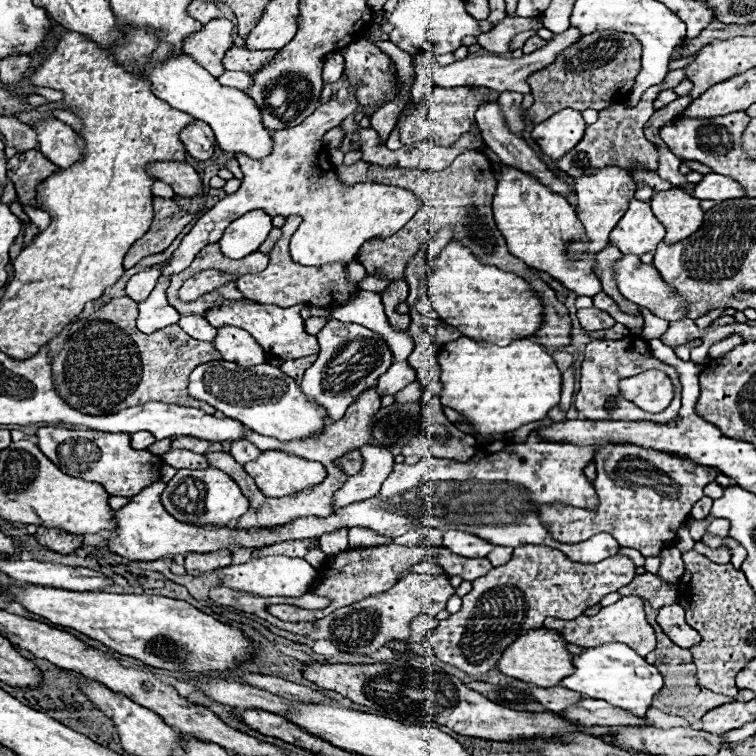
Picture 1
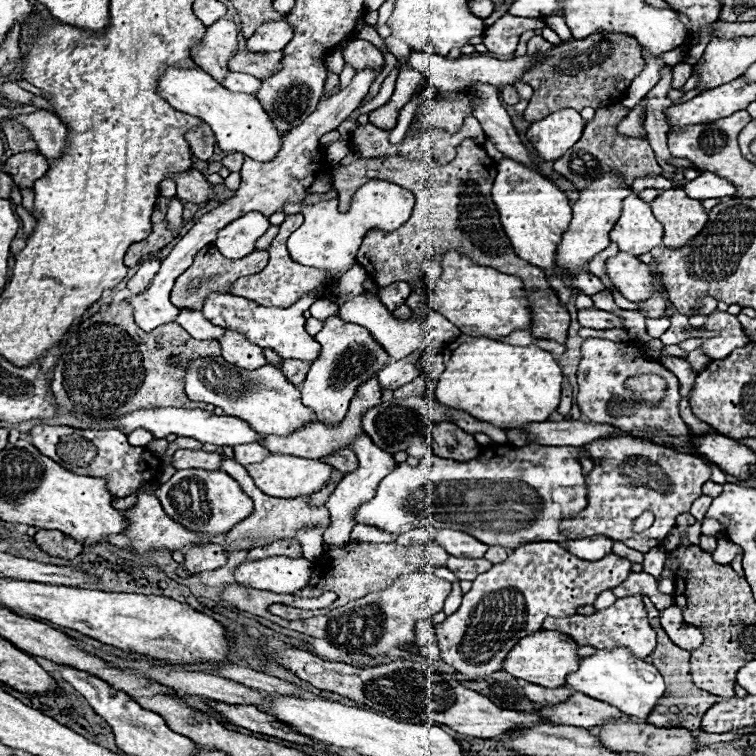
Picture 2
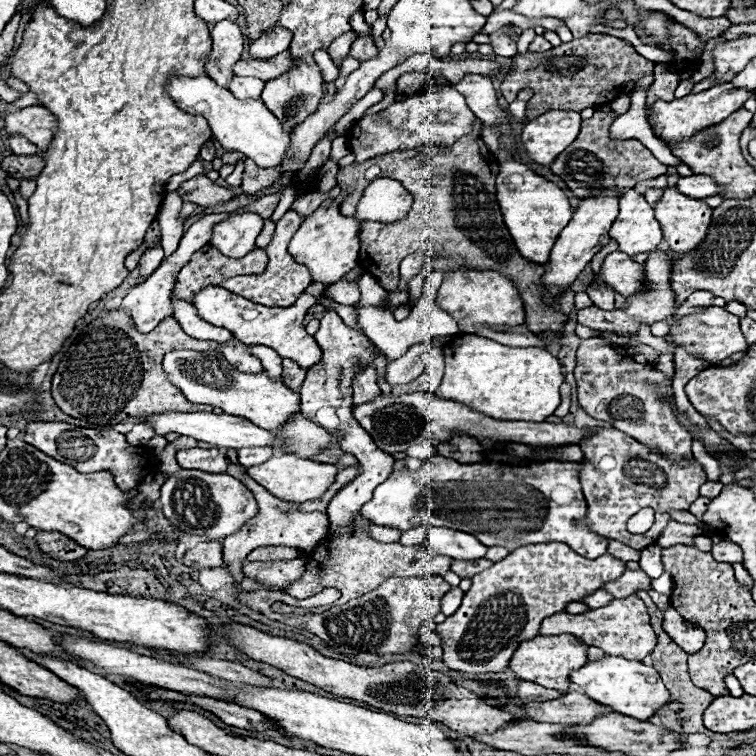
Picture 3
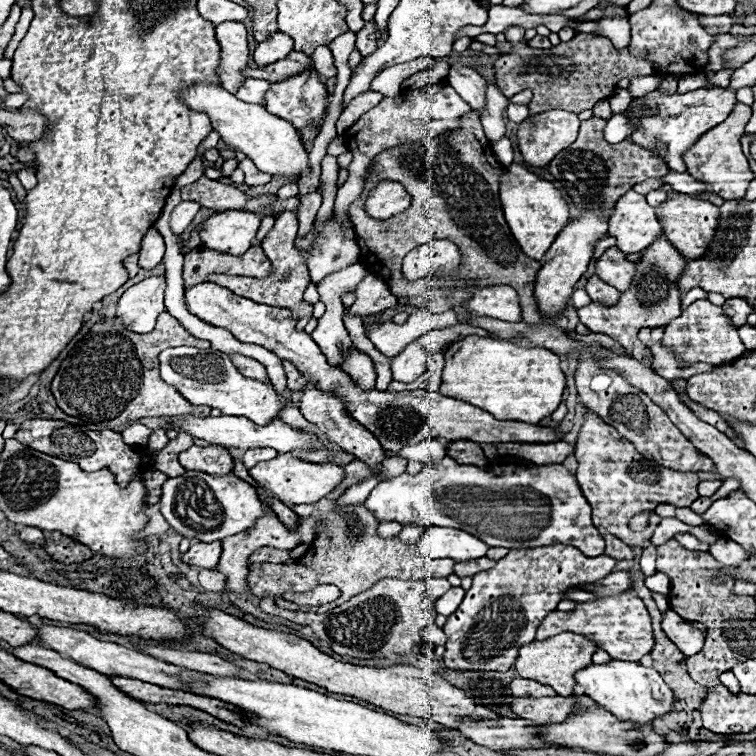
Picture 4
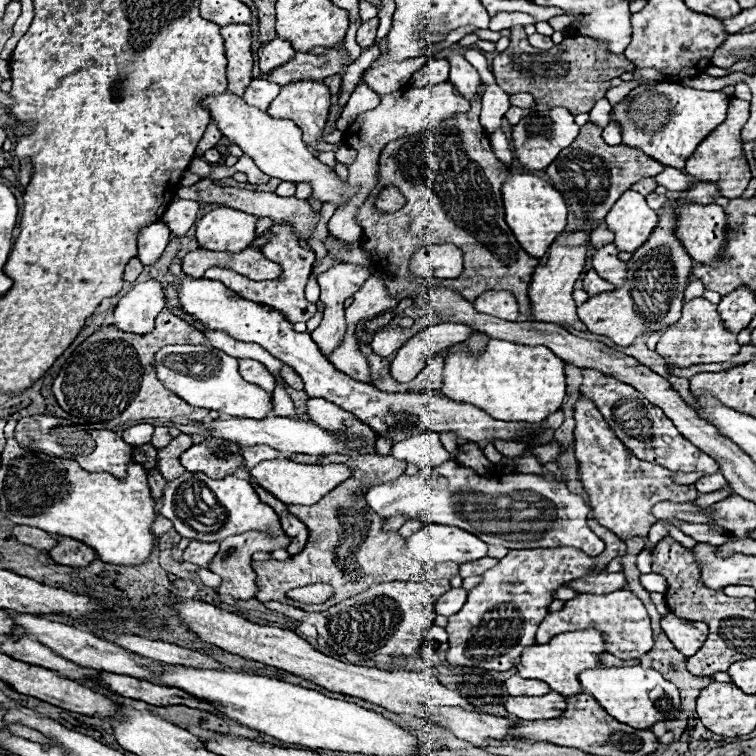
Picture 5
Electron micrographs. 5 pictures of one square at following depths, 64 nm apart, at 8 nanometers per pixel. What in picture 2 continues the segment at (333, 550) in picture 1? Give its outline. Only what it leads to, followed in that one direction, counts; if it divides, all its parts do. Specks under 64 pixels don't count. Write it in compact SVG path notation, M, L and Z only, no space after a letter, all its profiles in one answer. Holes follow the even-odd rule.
M362 436L360 440L356 440L354 444L350 444L350 450L354 450L354 452L358 454L360 466L358 466L358 470L350 472L346 478L342 478L342 482L338 484L338 492L340 492L340 494L334 494L334 492L332 492L330 498L328 498L328 502L326 502L326 508L330 510L330 516L332 516L332 524L330 524L330 528L326 528L326 532L324 532L324 536L322 536L322 540L324 540L322 546L324 546L324 548L338 548L338 544L348 544L348 542L350 542L350 530L352 530L352 526L354 526L354 522L352 522L354 510L356 510L362 502L372 500L372 496L374 496L380 480L382 480L388 472L392 472L392 470L396 468L394 456L392 456L390 452L384 452L384 450L380 450L378 446L374 446L368 436Z

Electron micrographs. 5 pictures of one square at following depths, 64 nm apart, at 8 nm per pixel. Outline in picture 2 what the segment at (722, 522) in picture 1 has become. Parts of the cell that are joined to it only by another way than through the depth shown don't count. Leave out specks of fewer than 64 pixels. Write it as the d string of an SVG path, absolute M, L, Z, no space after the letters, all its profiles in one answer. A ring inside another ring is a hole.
M707 518L702 522L701 532L703 535L714 536L716 538L724 537L726 534L725 529L719 521Z

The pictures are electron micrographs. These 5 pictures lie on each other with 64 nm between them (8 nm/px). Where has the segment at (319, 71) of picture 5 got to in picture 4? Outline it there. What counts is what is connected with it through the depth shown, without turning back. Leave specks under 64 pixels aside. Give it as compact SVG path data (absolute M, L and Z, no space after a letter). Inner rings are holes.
M290 52L290 56L268 64L268 66L248 66L242 70L242 74L246 78L260 78L260 80L270 80L270 82L278 82L278 80L286 80L288 76L294 76L302 70L310 70L312 68L312 58L302 56L300 52Z

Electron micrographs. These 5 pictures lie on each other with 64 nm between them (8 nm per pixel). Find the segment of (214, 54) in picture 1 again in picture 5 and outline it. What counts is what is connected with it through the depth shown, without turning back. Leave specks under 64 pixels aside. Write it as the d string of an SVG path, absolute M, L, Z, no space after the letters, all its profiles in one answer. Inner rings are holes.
M228 24L220 28L226 44L226 76L228 90L242 96L246 84L252 80L252 52L250 52L250 26L248 24Z

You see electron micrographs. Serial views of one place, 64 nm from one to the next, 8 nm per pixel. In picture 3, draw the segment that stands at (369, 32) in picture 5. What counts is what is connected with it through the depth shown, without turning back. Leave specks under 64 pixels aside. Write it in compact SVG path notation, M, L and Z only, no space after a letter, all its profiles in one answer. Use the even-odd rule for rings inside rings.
M358 38L352 44L348 56L356 58L358 62L366 62L366 60L372 60L374 56L378 56L378 48L374 46L374 40L370 40L370 38Z

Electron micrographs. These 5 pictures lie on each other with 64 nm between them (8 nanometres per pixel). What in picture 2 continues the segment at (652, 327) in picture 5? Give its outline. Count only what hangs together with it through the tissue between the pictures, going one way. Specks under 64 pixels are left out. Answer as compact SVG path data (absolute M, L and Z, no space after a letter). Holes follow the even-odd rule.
M654 292L648 302L640 304L640 310L648 312L650 318L662 318L666 312L666 292ZM596 308L578 310L578 322L582 324L582 328L594 328L594 330L608 330L622 326L622 320L618 316Z

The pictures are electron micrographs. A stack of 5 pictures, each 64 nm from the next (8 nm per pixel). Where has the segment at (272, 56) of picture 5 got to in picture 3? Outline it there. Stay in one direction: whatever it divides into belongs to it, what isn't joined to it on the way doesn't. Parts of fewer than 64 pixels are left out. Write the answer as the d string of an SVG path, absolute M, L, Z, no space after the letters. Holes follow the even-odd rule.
M276 24L274 28L268 28L260 38L250 42L250 56L258 60L272 58L280 52L286 52L292 42L292 32Z

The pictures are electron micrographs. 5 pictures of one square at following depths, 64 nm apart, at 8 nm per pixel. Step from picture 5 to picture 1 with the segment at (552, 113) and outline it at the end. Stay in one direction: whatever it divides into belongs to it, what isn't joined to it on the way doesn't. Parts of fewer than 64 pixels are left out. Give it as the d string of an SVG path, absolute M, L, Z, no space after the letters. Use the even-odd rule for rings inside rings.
M564 108L540 122L532 130L532 138L538 142L542 152L554 160L560 160L570 148L574 148L586 130L586 122L578 110Z

